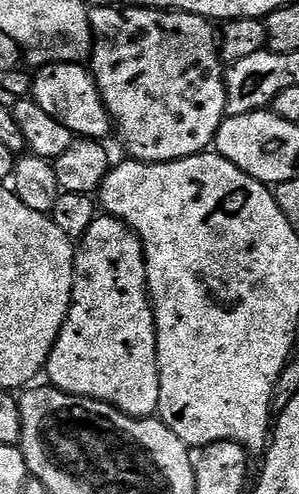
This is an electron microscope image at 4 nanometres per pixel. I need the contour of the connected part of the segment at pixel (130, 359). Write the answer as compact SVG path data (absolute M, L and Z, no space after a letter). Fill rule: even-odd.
M108 214L98 215L95 222L83 234L75 248L73 257L73 304L69 308L67 318L63 322L63 330L59 330L55 346L49 355L49 362L45 365L44 375L49 376L48 383L52 387L63 390L72 396L86 396L92 400L102 400L114 406L128 416L153 416L159 402L159 370L157 369L157 323L153 320L153 310L149 298L149 279L145 269L145 251L141 239L132 228L128 228L121 220Z

